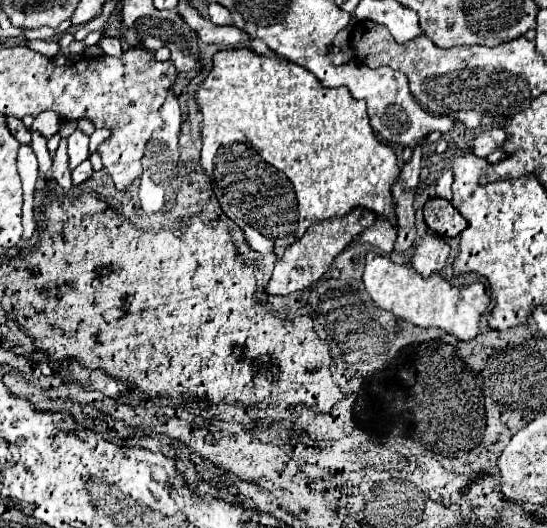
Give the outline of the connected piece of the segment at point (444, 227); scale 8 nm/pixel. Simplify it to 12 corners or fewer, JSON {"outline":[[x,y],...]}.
{"outline":[[433,198],[423,212],[429,230],[453,238],[467,220],[449,200]]}

